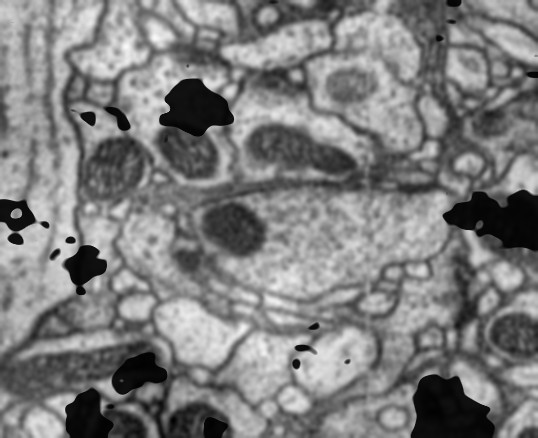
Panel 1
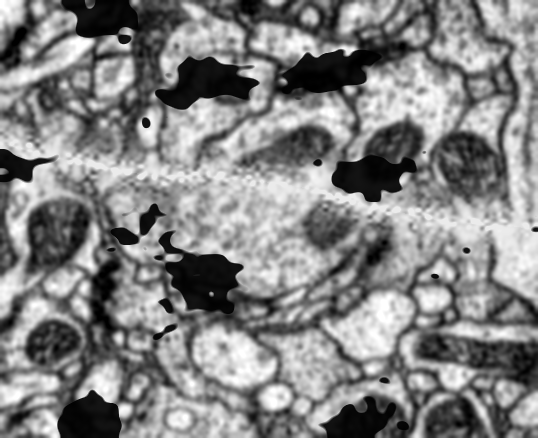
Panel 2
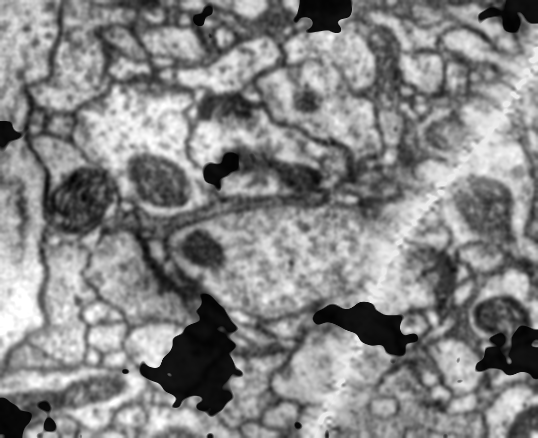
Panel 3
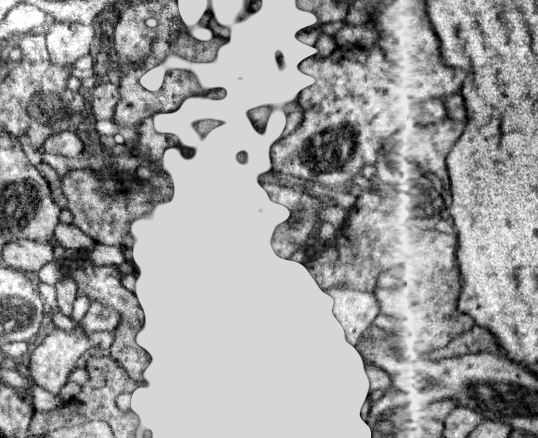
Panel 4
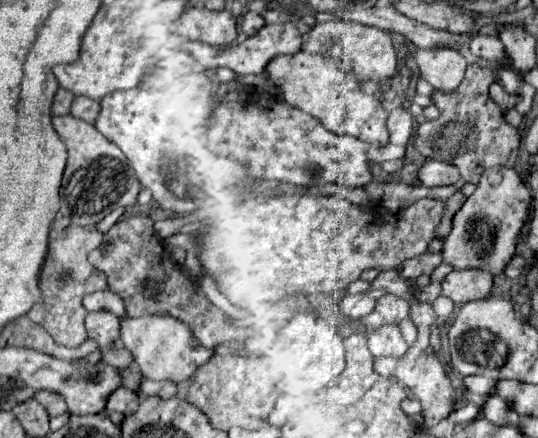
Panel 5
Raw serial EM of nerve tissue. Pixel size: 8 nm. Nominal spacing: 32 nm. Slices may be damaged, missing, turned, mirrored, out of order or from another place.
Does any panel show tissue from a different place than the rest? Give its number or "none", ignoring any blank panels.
none

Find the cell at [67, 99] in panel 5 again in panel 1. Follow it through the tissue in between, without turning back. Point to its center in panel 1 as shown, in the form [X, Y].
[76, 91]

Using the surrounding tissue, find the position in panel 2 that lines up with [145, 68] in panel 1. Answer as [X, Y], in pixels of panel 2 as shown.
[434, 64]

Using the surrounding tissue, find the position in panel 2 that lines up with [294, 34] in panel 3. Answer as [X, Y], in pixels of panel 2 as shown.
[238, 22]

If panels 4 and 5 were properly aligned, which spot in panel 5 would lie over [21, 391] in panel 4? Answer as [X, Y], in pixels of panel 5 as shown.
[464, 423]

